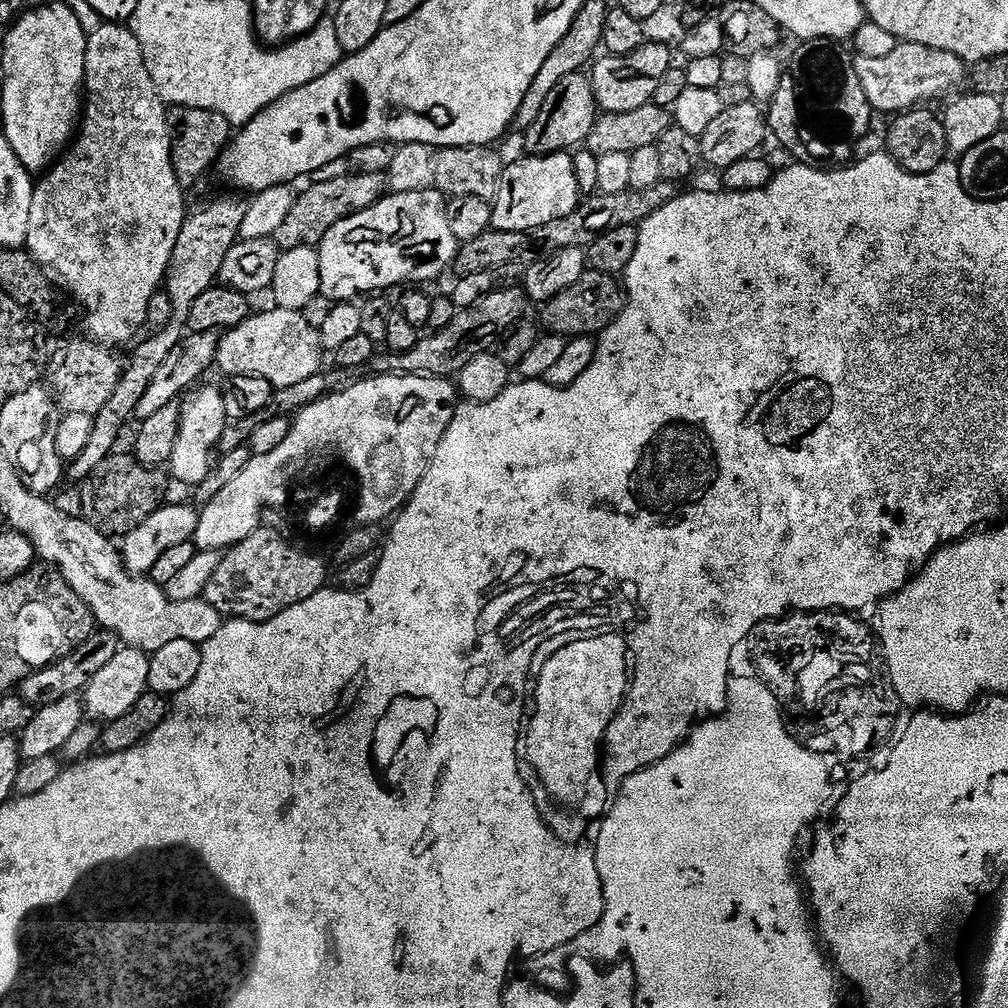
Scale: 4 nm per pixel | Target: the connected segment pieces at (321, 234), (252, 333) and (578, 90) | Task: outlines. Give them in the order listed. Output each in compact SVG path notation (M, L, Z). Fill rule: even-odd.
M358 174L332 176L329 180L320 180L312 184L303 193L297 195L286 222L278 226L275 234L276 245L282 250L290 248L316 248L326 238L326 234L340 220L358 214L370 205L377 204L389 191L385 174Z
M272 306L269 312L260 312L249 315L247 320L241 322L237 328L229 328L220 339L220 349L216 351L215 367L225 372L225 377L231 378L237 374L241 376L261 376L272 383L273 389L289 388L298 382L310 378L315 372L321 371L326 355L322 347L320 333L304 317L303 311L295 312L279 306Z
M584 70L566 74L566 78L554 86L550 98L546 98L546 106L542 106L538 122L534 122L534 126L523 133L524 144L534 156L549 156L552 152L575 149L587 141L597 115L596 89L591 75Z

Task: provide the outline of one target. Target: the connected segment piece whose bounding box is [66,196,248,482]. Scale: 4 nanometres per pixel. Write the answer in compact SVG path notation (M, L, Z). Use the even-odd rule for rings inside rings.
M220 196L217 200L208 200L200 204L196 209L189 211L184 217L184 225L178 234L178 242L174 242L174 254L170 254L168 272L164 276L163 291L170 298L170 322L166 322L164 328L155 329L149 340L144 340L132 352L132 358L128 358L124 374L118 386L114 388L114 394L110 402L102 406L102 410L94 413L94 430L90 432L90 442L86 442L78 458L70 461L66 468L66 476L72 482L84 482L92 475L107 456L117 451L116 443L124 432L124 427L136 415L138 402L142 402L142 394L146 394L150 382L154 382L154 374L170 358L174 346L183 340L188 328L190 309L194 302L198 302L201 294L206 294L219 281L222 262L226 262L226 254L236 245L240 239L242 230L242 218L246 218L247 203L236 196Z

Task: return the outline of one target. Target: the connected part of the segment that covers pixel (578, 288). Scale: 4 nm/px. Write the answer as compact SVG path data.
M585 270L569 289L562 290L541 309L543 327L549 332L565 338L592 336L609 328L616 316L624 309L626 293L623 283L615 275Z

